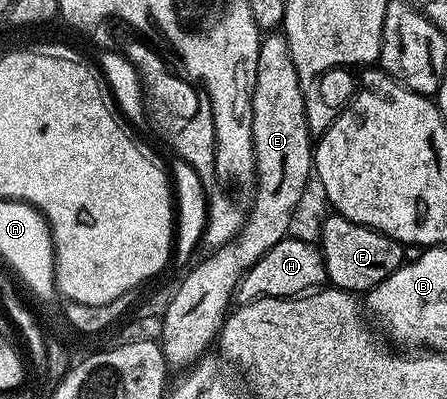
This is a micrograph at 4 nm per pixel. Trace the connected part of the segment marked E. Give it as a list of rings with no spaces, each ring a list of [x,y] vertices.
[[[269,31],[262,36],[259,47],[259,71],[255,79],[253,92],[253,142],[255,143],[255,159],[257,160],[257,195],[253,199],[253,206],[245,226],[233,241],[229,241],[219,249],[214,249],[201,262],[198,260],[192,266],[193,270],[181,281],[181,286],[174,288],[174,298],[167,313],[162,317],[161,338],[159,344],[166,362],[170,366],[192,366],[194,361],[200,361],[210,352],[209,344],[218,340],[221,327],[225,323],[227,314],[235,301],[237,287],[243,275],[249,270],[275,243],[284,241],[290,236],[289,224],[301,205],[301,196],[309,185],[309,177],[314,176],[313,151],[315,148],[314,134],[309,131],[307,111],[305,110],[305,96],[299,83],[299,75],[295,71],[295,59],[291,57],[291,47],[284,32]]]

